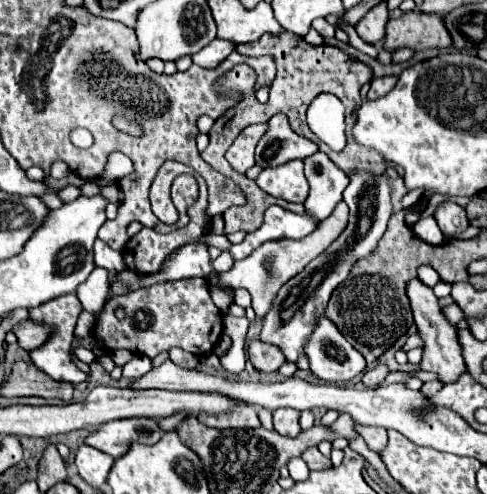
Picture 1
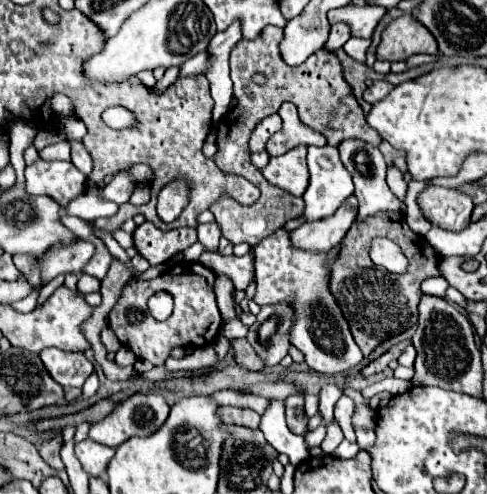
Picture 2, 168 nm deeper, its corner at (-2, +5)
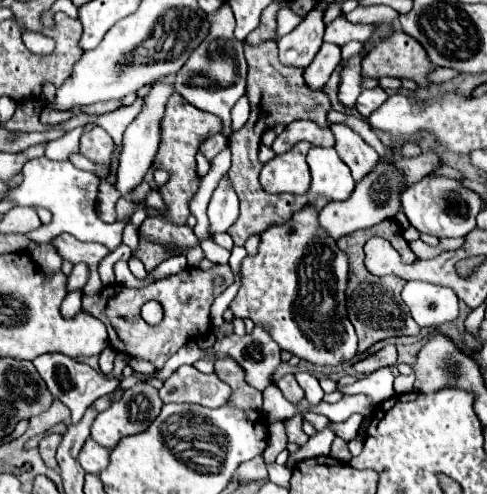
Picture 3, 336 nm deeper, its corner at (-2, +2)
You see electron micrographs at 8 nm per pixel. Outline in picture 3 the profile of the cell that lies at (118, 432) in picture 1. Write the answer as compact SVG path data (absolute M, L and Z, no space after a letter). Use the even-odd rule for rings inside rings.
M138 382L132 388L124 390L124 394L118 400L114 400L108 410L96 416L92 424L92 438L106 448L114 448L124 436L144 432L150 426L150 422L160 414L160 408L162 408L162 400L158 396L158 390L148 382Z

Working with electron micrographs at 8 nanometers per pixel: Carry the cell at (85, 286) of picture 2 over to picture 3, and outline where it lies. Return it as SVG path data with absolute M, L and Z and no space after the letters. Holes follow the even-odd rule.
M70 292L62 304L62 316L74 318L80 312L80 300L82 300L82 292Z

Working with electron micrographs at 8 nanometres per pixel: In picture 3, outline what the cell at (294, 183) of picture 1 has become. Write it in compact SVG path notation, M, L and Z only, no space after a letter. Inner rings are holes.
M298 142L292 150L274 156L262 166L260 184L268 194L306 194L310 186L310 174L306 164L308 142Z

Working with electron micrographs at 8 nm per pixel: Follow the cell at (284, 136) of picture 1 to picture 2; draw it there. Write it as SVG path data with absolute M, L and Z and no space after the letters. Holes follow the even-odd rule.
M282 103L278 115L282 117L284 125L278 133L274 133L268 143L266 143L266 151L268 155L276 157L276 155L284 155L286 151L294 149L296 145L326 145L326 139L322 133L312 131L310 127L302 125L298 119L298 111L294 103Z

